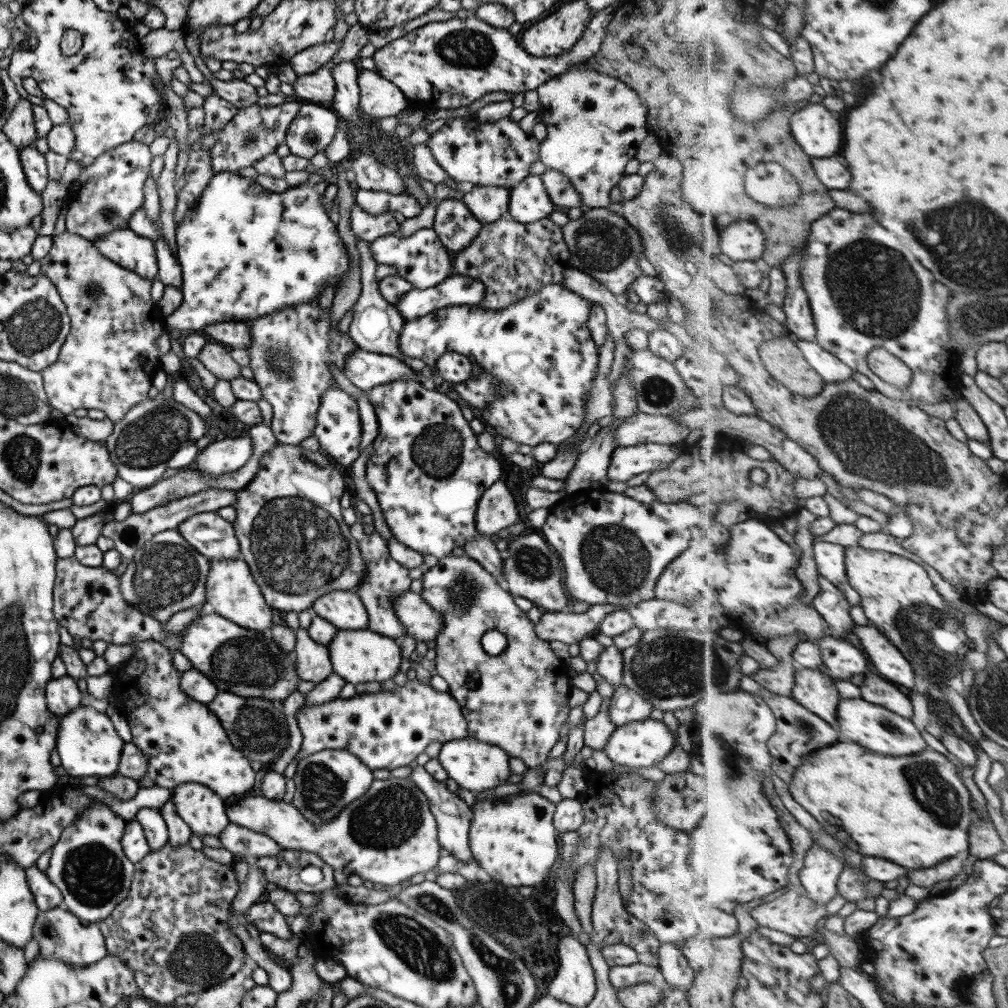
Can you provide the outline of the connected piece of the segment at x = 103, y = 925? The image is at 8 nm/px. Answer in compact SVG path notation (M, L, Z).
M165 842L159 850L150 850L141 860L134 863L134 874L130 883L129 891L125 898L115 906L111 914L97 922L97 926L101 931L104 938L104 945L107 955L117 955L117 957L125 961L125 965L131 969L133 973L133 981L139 989L139 996L146 998L151 1003L159 1003L160 1005L171 1007L173 1000L177 996L185 996L185 994L191 992L205 990L221 981L227 980L229 976L239 970L243 964L243 949L240 941L229 931L227 926L227 908L230 906L230 902L238 892L237 878L235 877L235 871L233 871L233 864L221 864L208 859L205 854L200 850L194 850L189 847L188 844L181 844L181 846L171 846L169 842Z

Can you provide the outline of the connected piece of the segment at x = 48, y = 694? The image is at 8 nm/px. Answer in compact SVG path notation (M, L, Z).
M67 674L59 678L50 678L45 684L44 691L47 710L58 718L77 708L82 698L75 679Z

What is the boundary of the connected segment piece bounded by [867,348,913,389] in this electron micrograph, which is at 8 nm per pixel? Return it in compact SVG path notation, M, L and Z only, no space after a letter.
M875 348L867 355L868 363L883 380L897 387L907 387L913 379L912 370L885 348Z

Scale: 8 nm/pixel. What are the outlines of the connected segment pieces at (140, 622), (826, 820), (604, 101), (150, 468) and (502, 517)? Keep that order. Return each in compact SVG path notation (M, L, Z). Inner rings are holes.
M73 556L67 558L57 558L55 560L55 580L52 588L52 613L58 626L63 626L65 630L71 636L75 648L79 648L79 640L81 638L89 638L89 640L104 640L106 643L111 644L129 644L129 642L139 642L139 640L154 640L161 643L167 650L177 649L181 645L181 635L183 635L184 629L179 630L177 634L171 634L171 636L165 636L163 632L163 625L165 622L159 622L155 620L153 616L149 614L141 614L139 610L135 610L131 604L127 604L121 596L121 590L119 590L119 576L116 576L113 572L109 572L107 568L103 566L97 566L91 568L79 564L77 559Z
M837 742L833 746L821 748L821 750L817 750L817 752L813 752L813 754L809 754L806 757L804 764L801 764L795 772L793 781L790 783L790 792L795 797L795 800L822 825L825 831L831 833L843 843L846 842L847 838L851 838L859 846L856 852L862 856L875 856L893 860L897 864L903 864L905 868L929 868L929 866L939 864L941 860L950 859L965 851L970 852L970 829L975 820L972 802L973 793L964 784L959 773L960 768L957 768L949 758L945 758L941 752L935 752L935 750L930 748L911 756L885 756L885 754L873 752L873 750L869 750L869 748L861 746L861 744L855 744L855 742Z
M583 63L571 64L561 74L546 80L535 88L539 100L538 120L544 124L546 136L539 141L539 156L545 167L555 169L566 176L579 194L582 204L590 208L603 208L611 204L609 190L616 186L625 164L634 158L637 147L647 132L646 108L635 92L625 83L585 68Z
M157 395L152 400L145 399L135 404L121 420L113 423L113 431L105 439L105 446L109 452L109 460L116 468L117 475L132 488L144 489L159 481L172 471L185 468L195 457L198 456L198 449L195 442L199 437L207 433L205 419L193 410L178 404L175 400Z
M497 480L483 491L475 509L475 530L487 536L517 523L515 502L503 481Z

